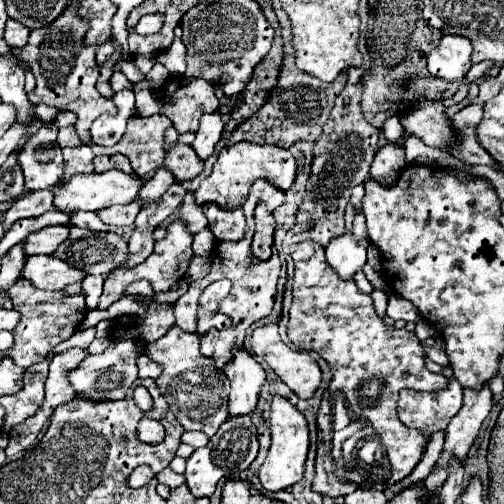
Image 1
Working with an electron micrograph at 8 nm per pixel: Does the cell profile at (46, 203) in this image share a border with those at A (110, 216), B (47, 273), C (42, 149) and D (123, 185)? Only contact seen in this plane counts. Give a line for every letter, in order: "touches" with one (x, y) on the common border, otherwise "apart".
A: apart
B: apart
C: touches (40, 189)
D: touches (53, 198)

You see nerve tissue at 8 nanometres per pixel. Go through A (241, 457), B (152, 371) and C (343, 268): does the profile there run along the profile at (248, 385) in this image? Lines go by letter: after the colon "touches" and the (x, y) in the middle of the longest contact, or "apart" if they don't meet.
A: touches (240, 415)
B: apart
C: apart

